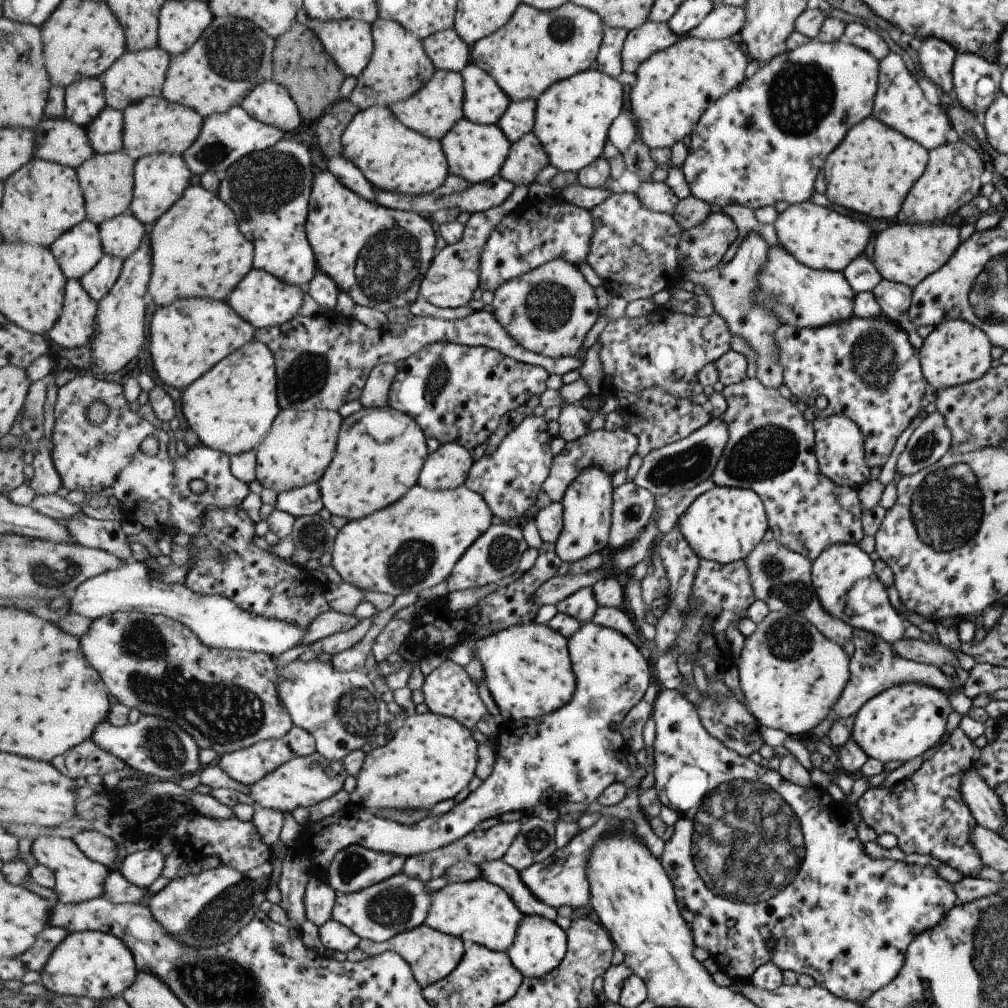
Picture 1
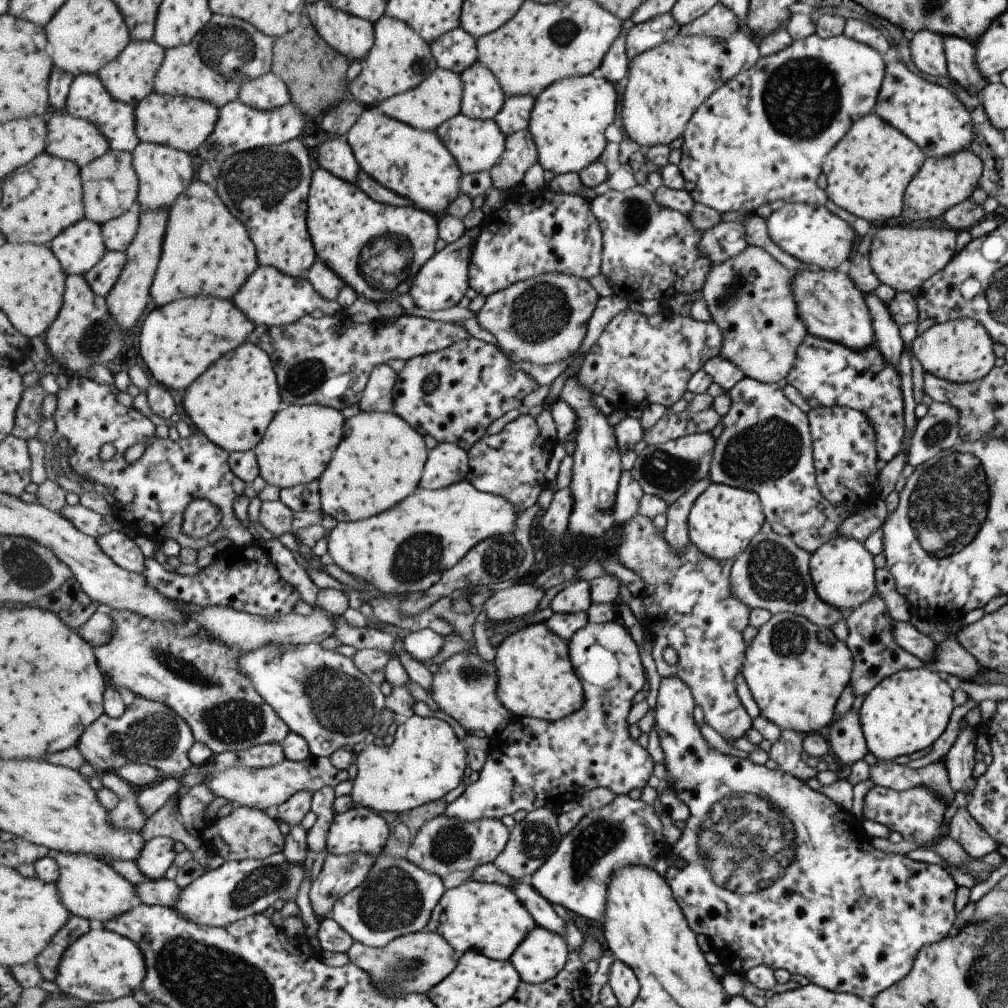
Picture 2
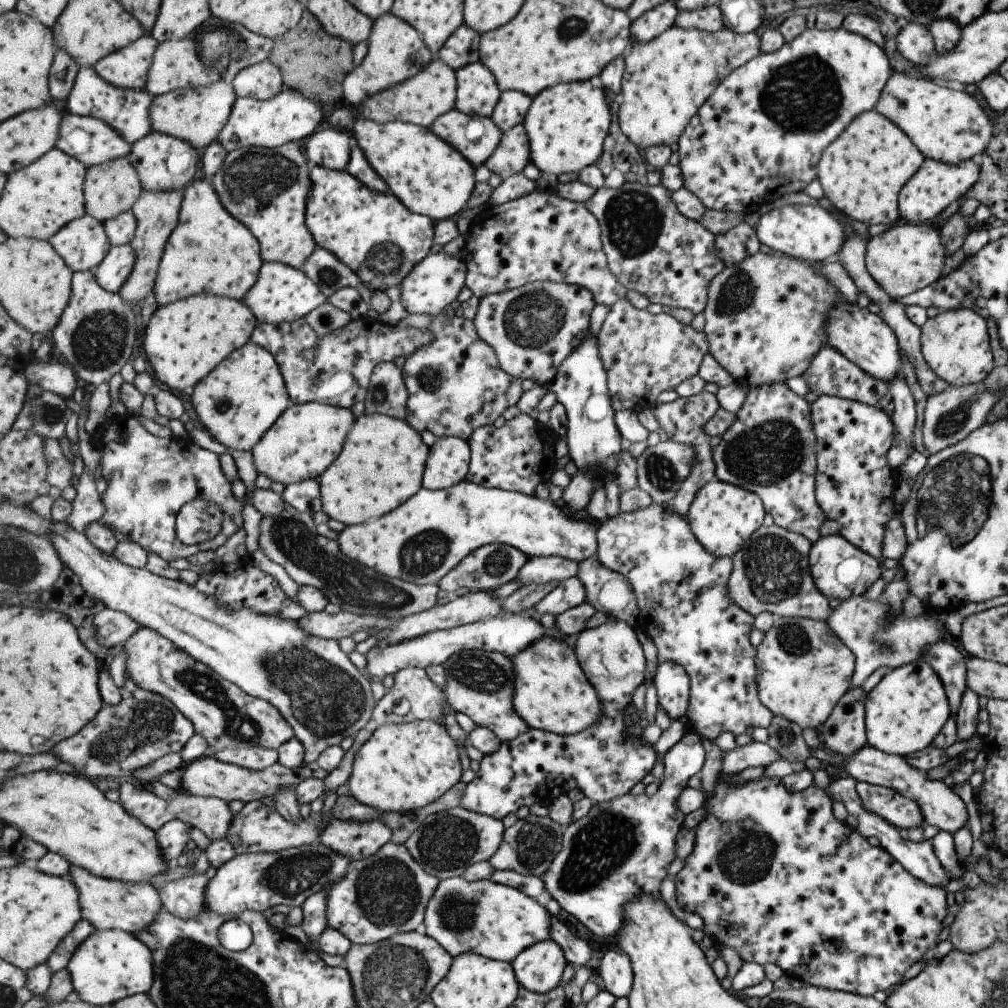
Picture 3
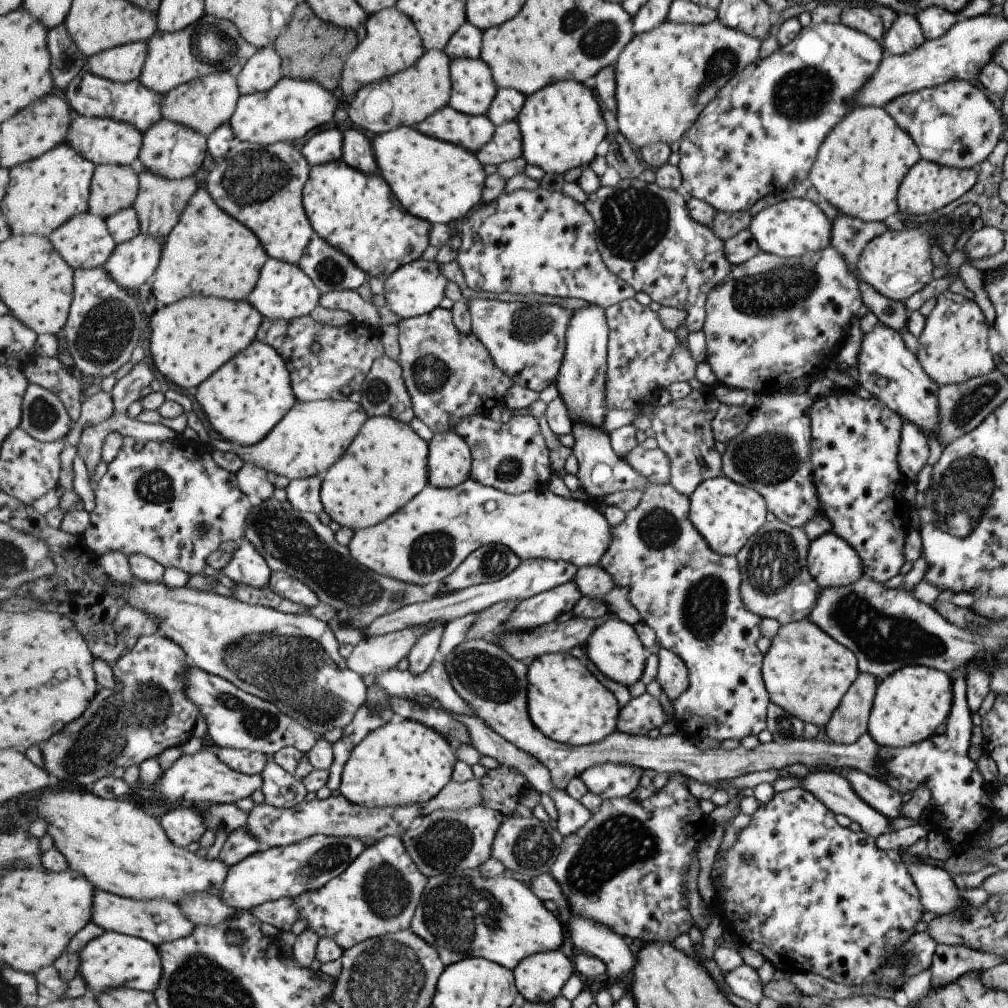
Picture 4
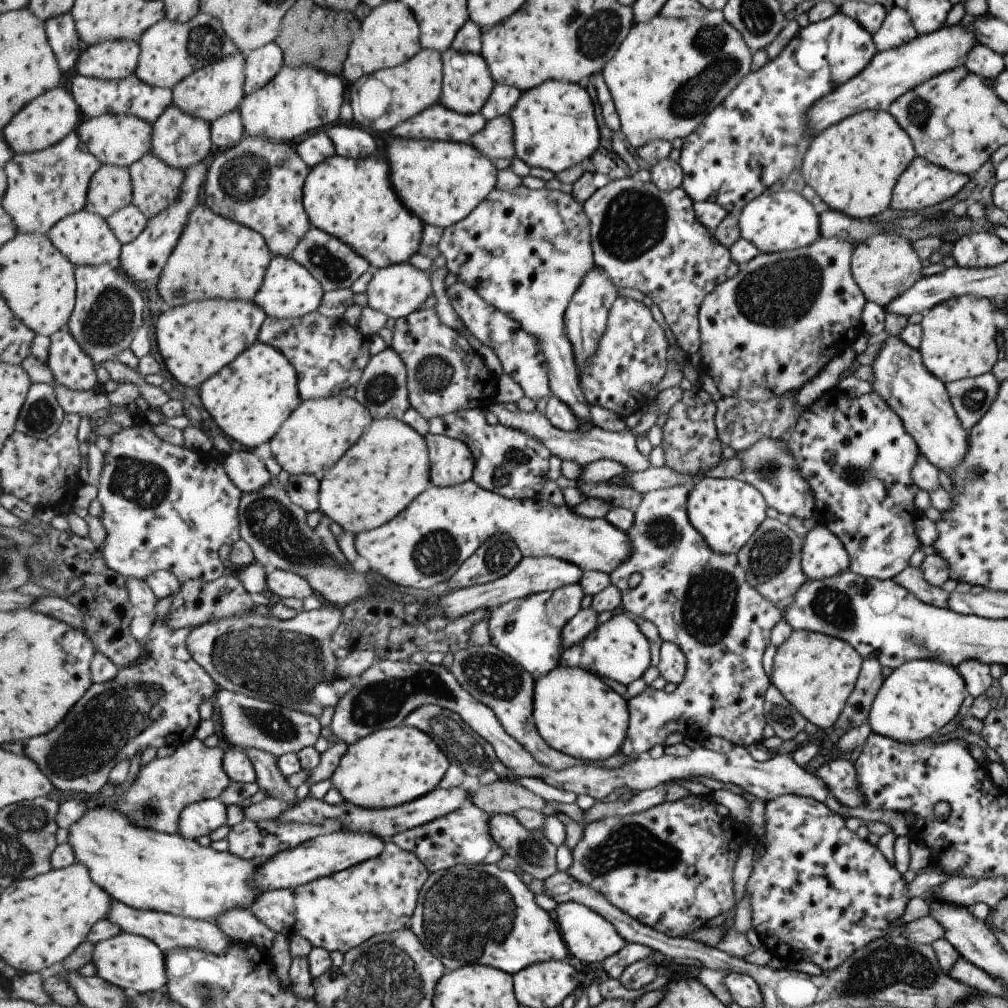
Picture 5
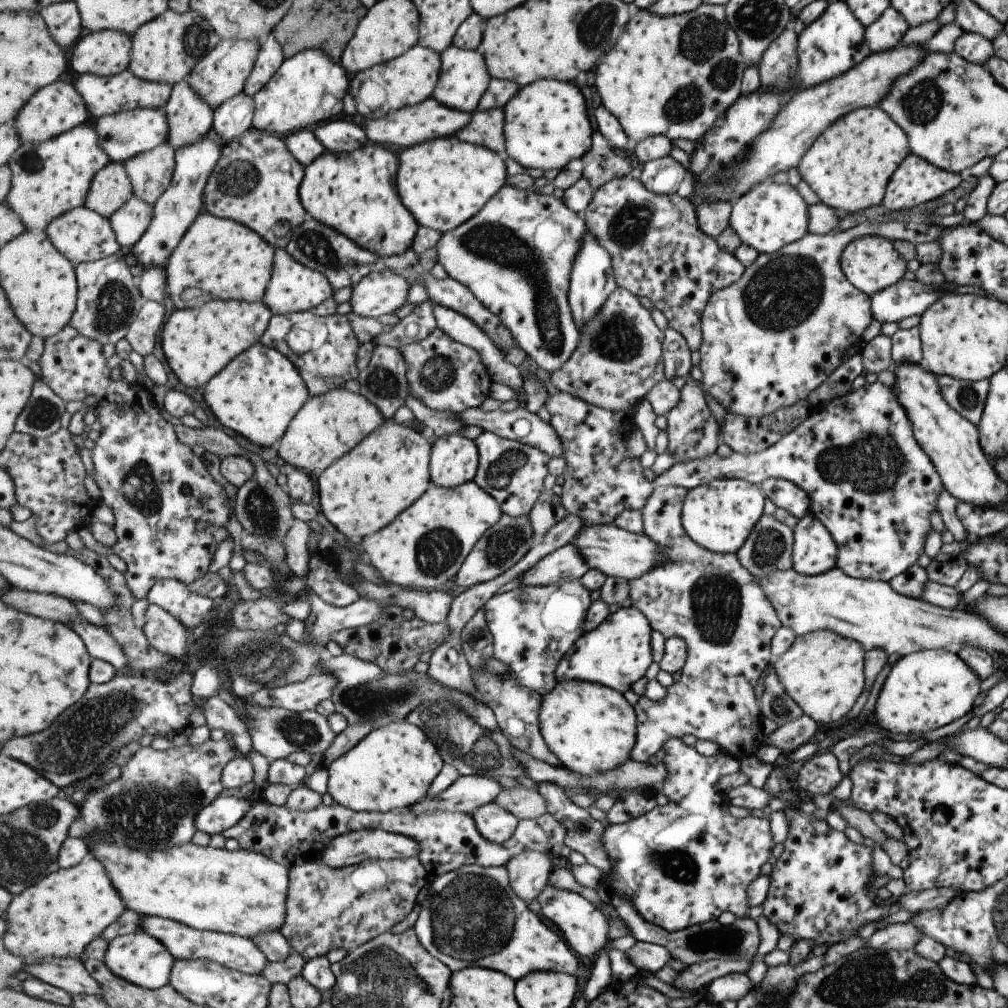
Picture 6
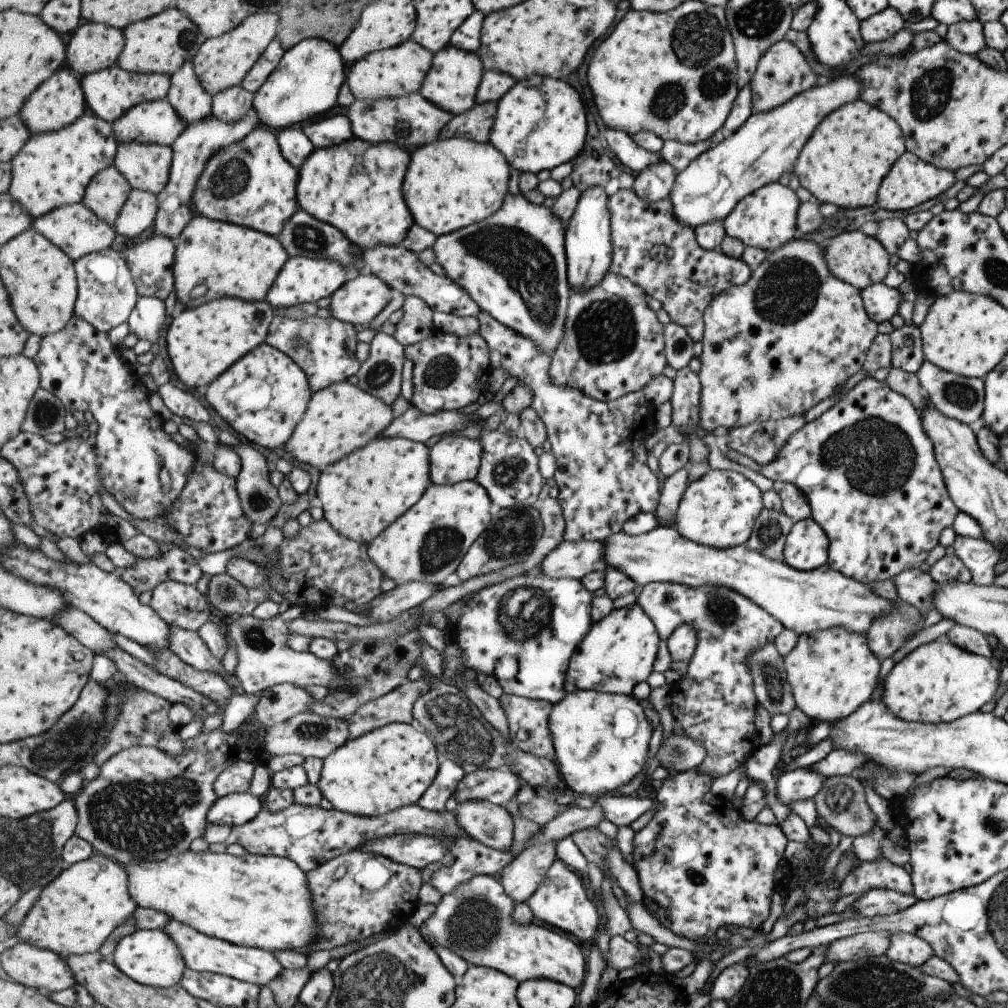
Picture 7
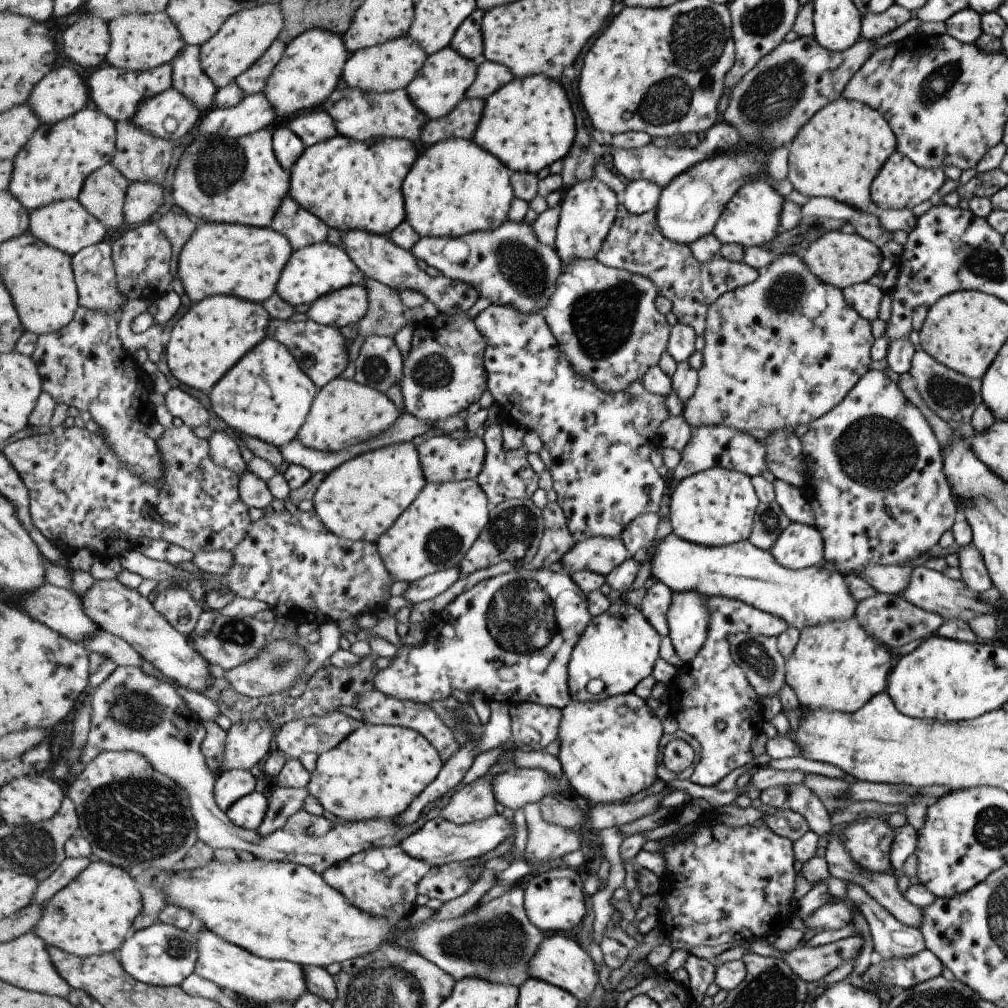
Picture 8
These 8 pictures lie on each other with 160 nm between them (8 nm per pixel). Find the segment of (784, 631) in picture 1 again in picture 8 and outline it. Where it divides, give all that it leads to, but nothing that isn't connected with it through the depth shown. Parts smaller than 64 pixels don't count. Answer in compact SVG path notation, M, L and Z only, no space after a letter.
M855 617L844 621L829 621L800 630L793 652L784 659L784 684L793 690L799 706L809 711L821 709L850 713L861 708L875 694L885 690L887 673L893 661L892 652L871 638L859 626Z

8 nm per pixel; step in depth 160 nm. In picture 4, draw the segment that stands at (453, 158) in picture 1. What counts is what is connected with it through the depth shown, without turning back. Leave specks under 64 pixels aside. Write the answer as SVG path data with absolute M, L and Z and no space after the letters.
M451 106L438 110L417 128L429 136L459 145L475 154L489 144L496 133L496 124L487 115L468 115Z

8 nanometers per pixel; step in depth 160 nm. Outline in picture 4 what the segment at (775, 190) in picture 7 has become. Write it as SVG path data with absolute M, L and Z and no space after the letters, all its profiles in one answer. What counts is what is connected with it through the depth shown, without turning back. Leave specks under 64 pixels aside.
M807 198L783 199L763 208L751 217L747 230L757 243L758 250L780 257L800 257L807 253L821 252L830 246L831 222Z

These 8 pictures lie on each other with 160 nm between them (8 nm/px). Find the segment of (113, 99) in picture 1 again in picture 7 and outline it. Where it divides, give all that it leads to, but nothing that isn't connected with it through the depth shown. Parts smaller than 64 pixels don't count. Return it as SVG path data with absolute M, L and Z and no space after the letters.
M87 21L71 35L68 66L81 78L115 67L126 45L124 30L105 23Z

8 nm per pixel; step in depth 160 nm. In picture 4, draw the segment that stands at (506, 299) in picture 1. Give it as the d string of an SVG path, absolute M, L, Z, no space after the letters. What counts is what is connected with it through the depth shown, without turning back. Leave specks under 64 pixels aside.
M469 299L467 304L471 312L471 332L484 342L496 365L508 374L517 386L541 392L555 384L566 353L566 334L574 310L540 301L526 305L522 301Z

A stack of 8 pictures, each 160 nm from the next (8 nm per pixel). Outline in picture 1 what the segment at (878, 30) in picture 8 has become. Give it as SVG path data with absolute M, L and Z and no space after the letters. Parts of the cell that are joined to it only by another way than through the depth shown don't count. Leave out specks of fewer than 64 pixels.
M930 37L921 41L917 50L918 71L928 81L939 86L945 94L952 93L951 64L955 50L943 40Z

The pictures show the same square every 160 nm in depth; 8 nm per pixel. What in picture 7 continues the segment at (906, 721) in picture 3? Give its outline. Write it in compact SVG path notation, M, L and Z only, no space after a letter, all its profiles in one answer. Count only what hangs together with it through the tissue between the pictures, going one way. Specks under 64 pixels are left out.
M944 637L937 638L895 663L882 680L877 696L895 718L931 724L951 722L978 711L993 698L1000 670L992 656L971 654Z

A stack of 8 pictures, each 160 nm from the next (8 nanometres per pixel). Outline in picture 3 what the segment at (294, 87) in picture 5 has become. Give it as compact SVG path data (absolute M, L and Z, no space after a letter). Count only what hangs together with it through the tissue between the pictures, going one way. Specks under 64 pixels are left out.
M287 86L271 100L262 101L253 97L238 97L232 116L229 117L217 140L230 153L241 147L275 149L291 141L310 138L317 130L317 126L321 124L321 120L325 118L321 107L321 104L311 100L307 94Z

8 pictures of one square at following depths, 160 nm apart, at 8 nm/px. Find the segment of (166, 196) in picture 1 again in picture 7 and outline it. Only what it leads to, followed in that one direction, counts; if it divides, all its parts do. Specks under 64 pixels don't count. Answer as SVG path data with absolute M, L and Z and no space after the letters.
M187 61L172 77L172 88L167 100L172 102L180 118L189 125L213 116L214 96L205 90L191 61Z

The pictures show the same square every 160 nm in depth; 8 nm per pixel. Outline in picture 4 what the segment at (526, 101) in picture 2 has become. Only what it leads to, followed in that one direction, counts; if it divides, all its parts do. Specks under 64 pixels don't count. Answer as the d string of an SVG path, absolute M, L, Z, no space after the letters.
M500 88L492 102L487 116L496 124L517 121L520 112L524 109L527 95L515 89Z

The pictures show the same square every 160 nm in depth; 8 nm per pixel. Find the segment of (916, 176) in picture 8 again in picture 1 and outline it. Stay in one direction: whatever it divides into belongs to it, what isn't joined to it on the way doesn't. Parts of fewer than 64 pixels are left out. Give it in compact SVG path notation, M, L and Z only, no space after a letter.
M960 139L946 142L927 153L927 163L923 174L911 186L905 196L895 220L905 224L932 224L943 220L965 204L968 204L980 190L979 176L984 171L982 160L973 148Z

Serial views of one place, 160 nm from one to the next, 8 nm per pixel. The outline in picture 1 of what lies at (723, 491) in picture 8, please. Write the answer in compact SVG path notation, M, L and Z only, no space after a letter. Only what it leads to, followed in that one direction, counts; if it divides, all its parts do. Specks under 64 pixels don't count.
M716 485L693 500L693 505L679 520L678 526L698 558L720 564L729 564L729 562L736 562L745 558L747 554L752 553L753 546L762 540L765 531L768 530L763 504L755 491Z

